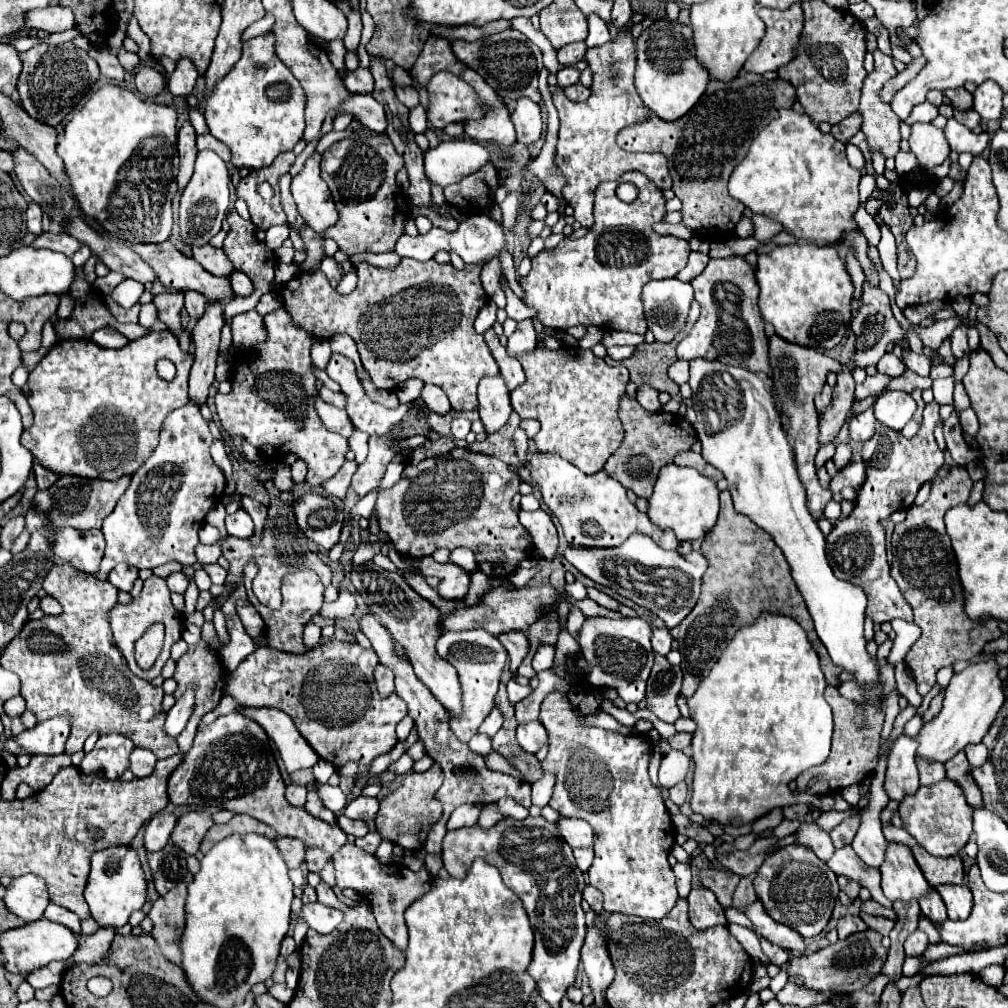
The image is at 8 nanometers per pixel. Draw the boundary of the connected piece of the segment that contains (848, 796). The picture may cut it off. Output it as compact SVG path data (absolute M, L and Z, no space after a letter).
M853 784L841 791L841 796L852 806L856 806L861 798L860 785Z

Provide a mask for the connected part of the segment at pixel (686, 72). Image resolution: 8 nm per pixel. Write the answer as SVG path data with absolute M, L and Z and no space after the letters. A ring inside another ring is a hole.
M655 20L649 28L643 30L637 44L637 72L635 72L635 86L645 102L645 106L663 118L665 122L679 120L705 92L709 82L709 74L699 66L695 58L693 46L693 32L691 26L669 22L669 20Z

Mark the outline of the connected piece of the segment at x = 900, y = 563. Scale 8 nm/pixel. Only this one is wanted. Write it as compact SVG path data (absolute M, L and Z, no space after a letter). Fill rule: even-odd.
M951 466L945 478L933 482L931 494L923 506L911 506L907 518L899 522L893 530L893 562L891 576L899 590L913 608L913 622L921 628L921 638L911 646L905 656L919 694L927 694L935 686L935 674L943 666L951 666L957 660L971 660L983 652L989 640L1001 636L999 624L995 620L971 622L963 612L963 588L957 574L955 554L945 532L943 516L949 508L965 504L971 492L973 480L965 466Z

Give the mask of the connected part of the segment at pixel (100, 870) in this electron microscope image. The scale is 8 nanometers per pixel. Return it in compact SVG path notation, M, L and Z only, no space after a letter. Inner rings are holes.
M107 850L97 852L91 860L91 874L85 886L85 900L89 904L91 916L95 918L95 922L101 928L119 928L125 926L129 922L131 912L141 910L145 904L145 896L147 896L147 884L145 884L145 876L139 864L139 858L115 858L113 854L107 858ZM111 862L119 862L119 866L115 866L115 870L107 872L107 866L111 866Z

